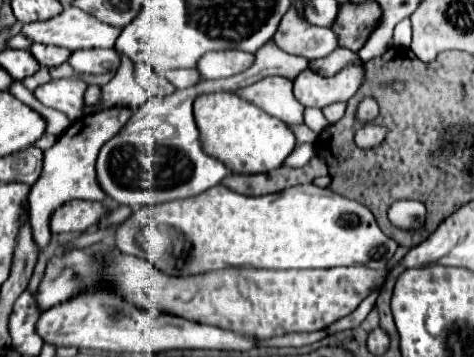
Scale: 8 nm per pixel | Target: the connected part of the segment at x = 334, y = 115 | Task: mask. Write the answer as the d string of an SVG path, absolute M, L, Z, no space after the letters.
M337 102L323 108L322 112L329 124L333 124L343 117L346 107L346 102Z

